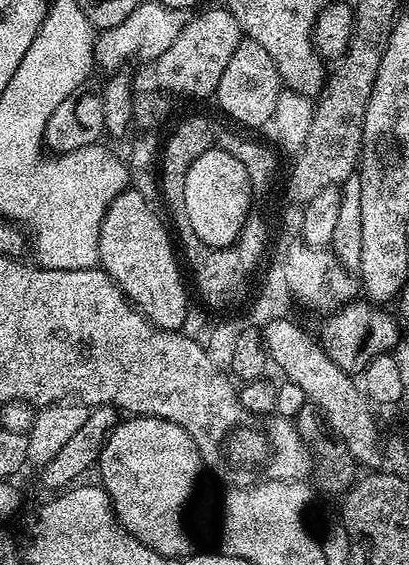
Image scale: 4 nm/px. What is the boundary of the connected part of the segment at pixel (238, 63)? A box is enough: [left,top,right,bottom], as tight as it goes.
[216,40,283,128]

